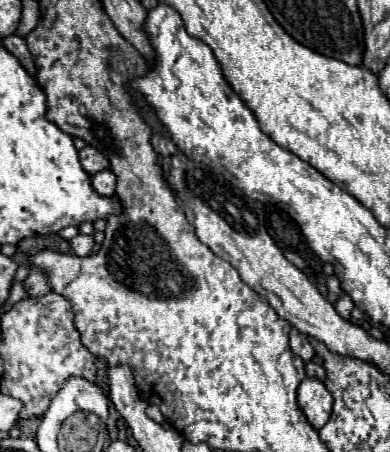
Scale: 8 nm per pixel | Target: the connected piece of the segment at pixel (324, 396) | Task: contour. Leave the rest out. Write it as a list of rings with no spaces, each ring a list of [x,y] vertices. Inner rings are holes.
[[[306,378],[298,388],[298,404],[306,414],[308,422],[320,430],[332,414],[332,394],[326,390],[322,380]]]

